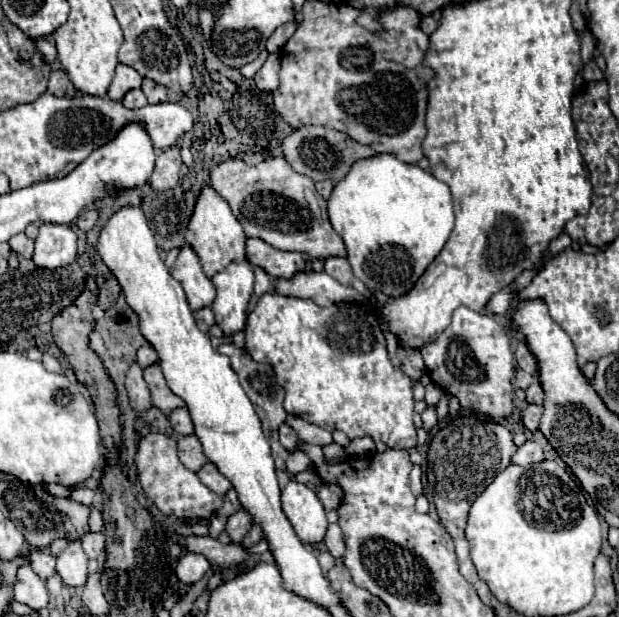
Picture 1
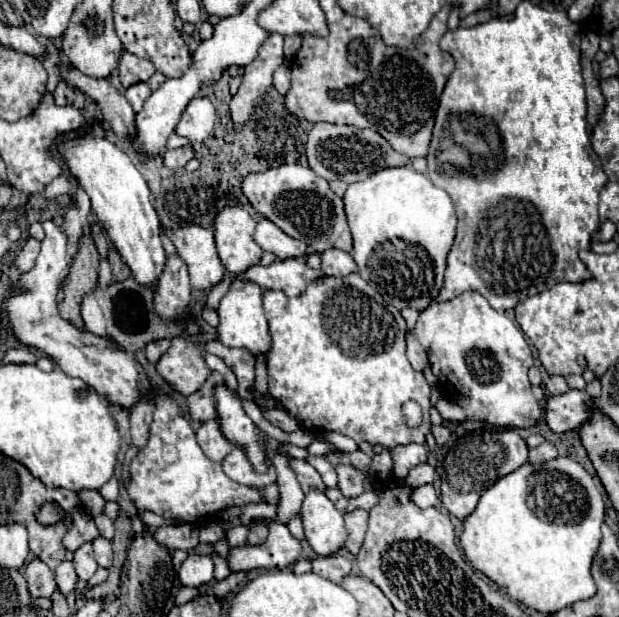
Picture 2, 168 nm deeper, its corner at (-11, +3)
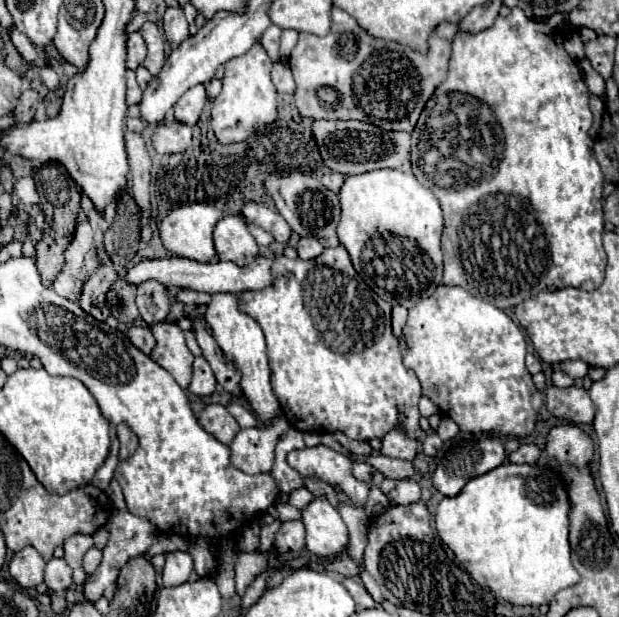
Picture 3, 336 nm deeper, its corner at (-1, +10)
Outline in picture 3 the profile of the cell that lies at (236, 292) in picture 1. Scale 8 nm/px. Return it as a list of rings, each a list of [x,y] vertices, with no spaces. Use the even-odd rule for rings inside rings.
[[[213,294],[213,300],[209,302],[207,312],[205,312],[205,322],[211,328],[211,334],[215,336],[217,344],[221,346],[225,358],[231,360],[237,366],[237,370],[241,372],[239,386],[241,386],[243,398],[247,400],[251,410],[257,414],[257,418],[265,426],[269,426],[271,420],[283,412],[281,412],[279,400],[271,386],[271,368],[269,368],[267,354],[265,354],[265,338],[263,338],[259,324],[249,314],[239,312],[237,302],[239,300],[235,294]]]

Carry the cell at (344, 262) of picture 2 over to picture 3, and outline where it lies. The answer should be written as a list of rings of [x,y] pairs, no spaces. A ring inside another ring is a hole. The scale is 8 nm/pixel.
[[[303,236],[299,242],[297,242],[297,254],[301,260],[311,260],[311,258],[317,258],[321,252],[323,252],[323,244],[313,238],[313,236]]]

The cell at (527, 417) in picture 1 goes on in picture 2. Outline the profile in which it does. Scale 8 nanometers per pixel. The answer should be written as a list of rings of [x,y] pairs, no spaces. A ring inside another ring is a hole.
[[[567,391],[557,397],[547,397],[545,403],[545,419],[551,431],[563,433],[579,427],[589,419],[591,397],[585,391]]]

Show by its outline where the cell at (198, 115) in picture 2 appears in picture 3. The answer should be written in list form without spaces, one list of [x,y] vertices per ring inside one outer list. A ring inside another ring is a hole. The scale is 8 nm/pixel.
[[[197,84],[193,88],[189,88],[189,92],[185,92],[177,104],[175,104],[175,120],[179,122],[185,122],[189,126],[195,126],[199,116],[201,116],[201,110],[207,102],[207,94],[205,94],[205,86],[203,84]]]

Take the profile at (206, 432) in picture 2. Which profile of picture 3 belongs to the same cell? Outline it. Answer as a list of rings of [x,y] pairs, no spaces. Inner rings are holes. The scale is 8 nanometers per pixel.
[[[209,404],[199,416],[199,424],[223,444],[231,444],[241,430],[235,418],[221,404]]]

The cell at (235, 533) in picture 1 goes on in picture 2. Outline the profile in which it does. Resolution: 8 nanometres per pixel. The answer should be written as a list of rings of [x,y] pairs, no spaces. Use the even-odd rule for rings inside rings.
[[[255,521],[251,527],[249,527],[249,543],[251,545],[259,545],[267,539],[269,535],[269,527],[267,527],[267,521]]]

